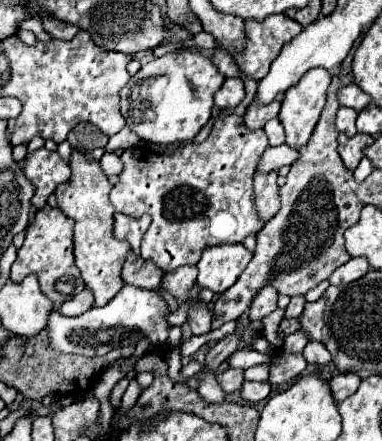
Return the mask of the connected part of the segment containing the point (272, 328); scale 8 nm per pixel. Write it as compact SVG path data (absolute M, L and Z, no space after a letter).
M276 308L272 314L268 314L264 320L262 320L262 324L266 326L266 334L264 334L264 338L274 346L274 348L282 348L282 342L278 342L278 326L280 326L280 322L282 322L282 318L284 318L284 310L282 308Z

